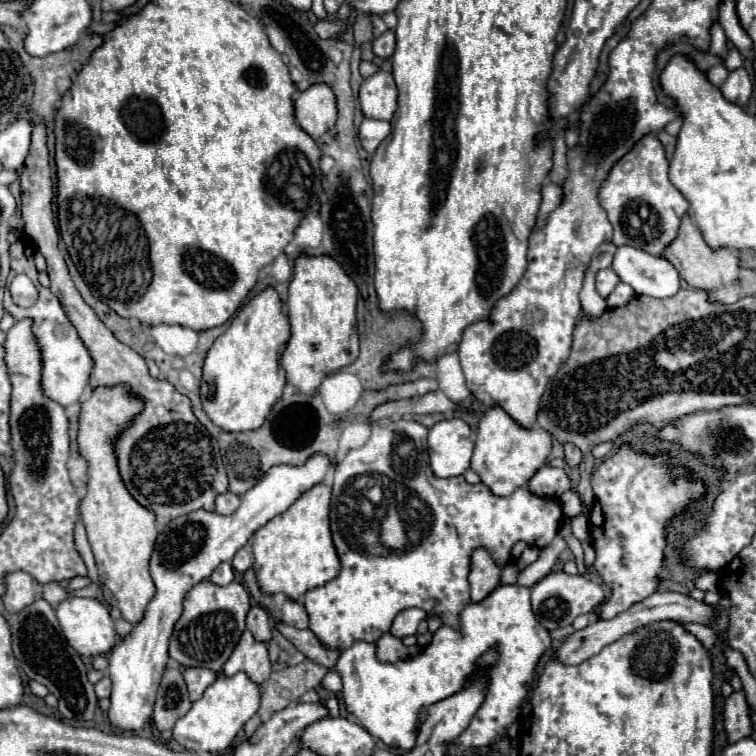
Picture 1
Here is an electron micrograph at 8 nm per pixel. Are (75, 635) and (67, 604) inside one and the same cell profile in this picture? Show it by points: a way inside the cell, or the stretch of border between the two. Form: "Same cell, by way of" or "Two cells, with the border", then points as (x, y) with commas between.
Same cell, by way of (72, 634)

